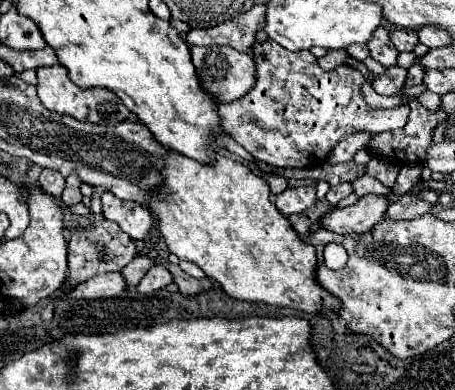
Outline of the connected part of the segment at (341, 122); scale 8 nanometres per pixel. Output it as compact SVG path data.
M267 39L263 43L253 45L253 59L257 65L257 85L245 97L221 103L219 115L223 121L223 129L231 135L243 149L247 149L255 159L265 161L273 167L315 167L321 165L331 153L333 145L355 131L369 131L371 135L391 129L401 129L409 117L409 105L399 105L393 109L373 109L363 101L361 85L363 75L349 67L341 65L333 71L323 71L311 51L287 51L279 43Z

